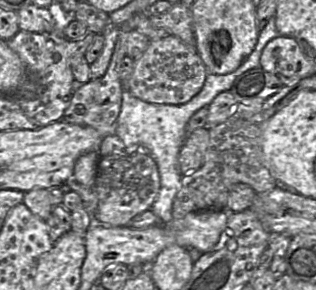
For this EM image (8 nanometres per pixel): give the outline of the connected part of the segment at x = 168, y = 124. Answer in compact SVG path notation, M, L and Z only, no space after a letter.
M273 16L260 30L253 51L235 70L223 75L208 73L199 93L184 104L172 105L148 103L138 99L128 90L124 89L122 93L121 109L116 121L115 135L126 145L139 146L155 161L160 176L160 190L150 210L161 219L162 223L169 223L173 219L174 198L181 189L182 174L179 167L178 156L187 137L186 126L189 119L200 108L209 106L219 93L230 91L238 76L250 69L260 67L260 57L263 48L270 40L278 36L281 35L277 31Z

